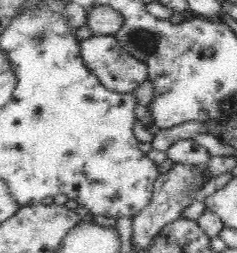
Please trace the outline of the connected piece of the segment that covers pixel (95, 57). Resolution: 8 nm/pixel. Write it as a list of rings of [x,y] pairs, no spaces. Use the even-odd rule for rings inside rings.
[[[92,35],[88,39],[81,40],[80,56],[84,66],[98,77],[98,80],[108,90],[118,93],[130,93],[147,80],[148,67],[118,44],[114,35]]]

